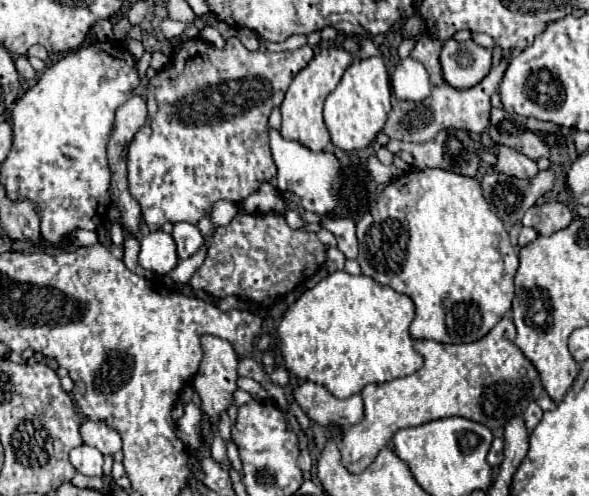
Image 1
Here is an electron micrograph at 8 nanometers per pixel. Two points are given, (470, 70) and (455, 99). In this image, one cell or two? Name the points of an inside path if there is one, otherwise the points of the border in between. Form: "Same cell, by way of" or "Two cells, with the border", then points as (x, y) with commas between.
Two cells, with the border (444, 83), (458, 90), (473, 88), (476, 84), (480, 84), (490, 73), (491, 65)

